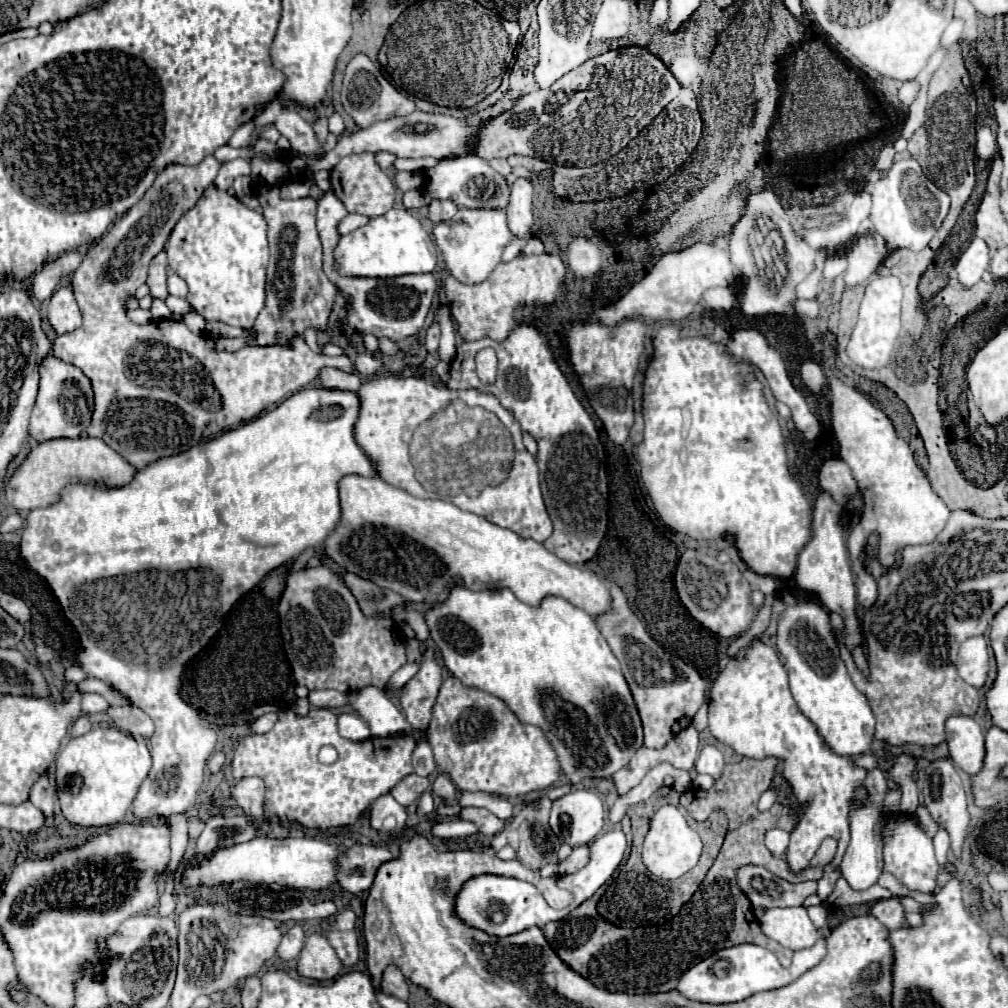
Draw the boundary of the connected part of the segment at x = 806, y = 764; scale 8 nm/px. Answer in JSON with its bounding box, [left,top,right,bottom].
[709,638,867,904]

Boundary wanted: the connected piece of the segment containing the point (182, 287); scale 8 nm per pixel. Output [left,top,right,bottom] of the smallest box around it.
[167,274,187,298]

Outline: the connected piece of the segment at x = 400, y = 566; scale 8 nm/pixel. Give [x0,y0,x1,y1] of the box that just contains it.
[325,474,611,618]

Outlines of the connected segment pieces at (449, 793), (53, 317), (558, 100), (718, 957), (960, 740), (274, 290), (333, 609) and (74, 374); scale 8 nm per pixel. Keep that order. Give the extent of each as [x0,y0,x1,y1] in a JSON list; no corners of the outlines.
[[433,774,455,802],[47,286,81,334],[475,46,681,166],[677,938,827,1004],[947,716,985,776],[251,186,337,344],[279,566,405,692],[29,354,93,442]]

